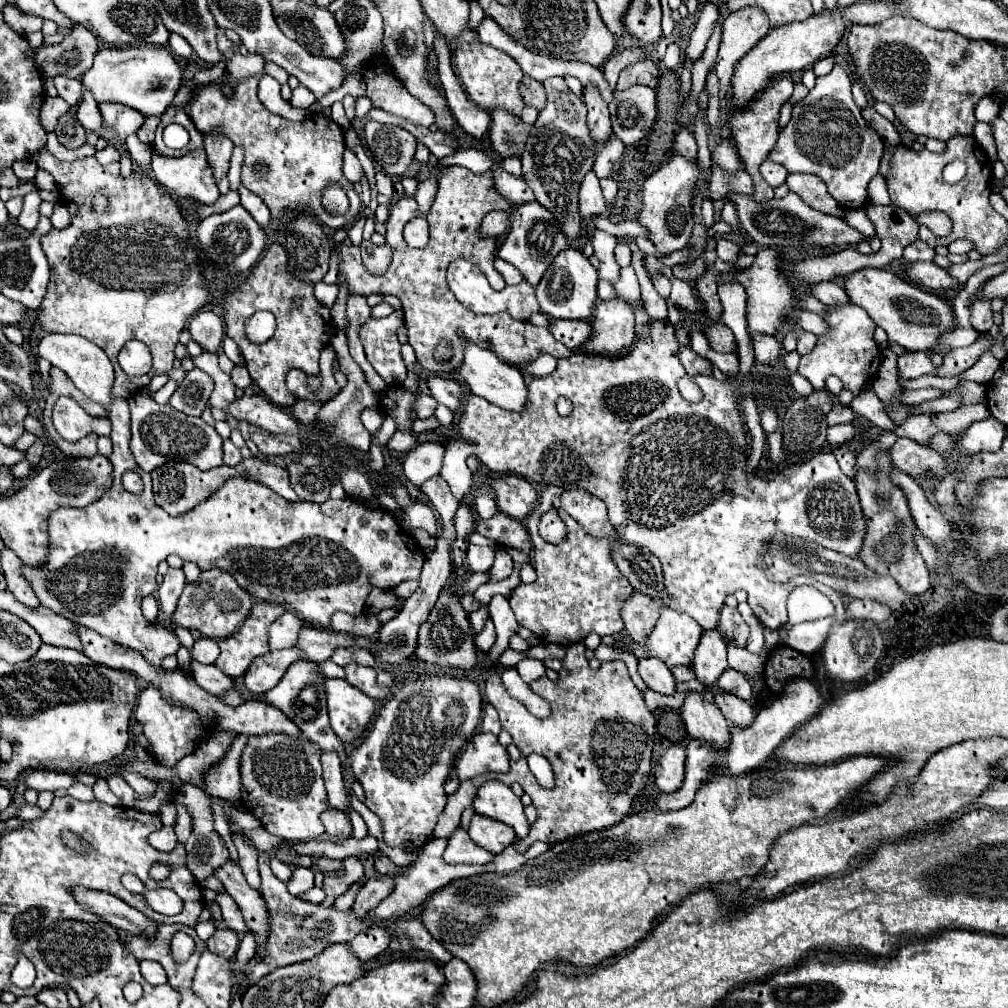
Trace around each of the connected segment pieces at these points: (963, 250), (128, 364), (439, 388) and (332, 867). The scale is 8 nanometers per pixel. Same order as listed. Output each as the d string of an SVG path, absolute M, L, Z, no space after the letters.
M956 240L952 242L948 247L948 251L951 254L966 254L971 249L974 249L974 244L969 240Z
M130 340L120 351L118 363L120 363L122 371L132 375L132 377L146 375L152 367L152 355L144 343L140 343L138 340Z
M430 377L428 379L428 387L432 391L432 397L446 405L452 413L456 413L460 409L460 401L462 401L462 387L458 381L450 381L450 379L440 379L440 377Z
M320 857L320 859L314 859L314 863L312 863L310 869L314 873L334 873L334 871L342 869L342 861L328 859L328 857Z

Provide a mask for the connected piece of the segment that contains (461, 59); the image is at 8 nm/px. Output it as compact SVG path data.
M470 31L458 39L458 45L454 51L454 63L456 63L458 77L464 85L464 91L478 107L490 111L490 109L494 109L494 105L502 105L502 109L510 109L510 113L520 117L522 107L524 107L520 91L518 91L520 79L522 79L522 69L508 53L480 43L478 35L474 31Z

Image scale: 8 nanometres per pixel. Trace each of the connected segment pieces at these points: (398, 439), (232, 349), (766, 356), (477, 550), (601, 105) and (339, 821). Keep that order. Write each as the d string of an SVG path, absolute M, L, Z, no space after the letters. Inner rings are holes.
M396 431L396 433L390 437L390 441L388 441L386 447L388 447L390 451L404 453L404 451L410 451L414 445L416 445L414 433L400 433L400 431Z
M228 336L223 340L222 348L227 357L234 362L235 365L243 365L245 363L238 345Z
M756 335L754 337L754 353L758 363L772 363L782 355L782 343L776 337Z
M470 545L466 552L466 562L472 572L488 572L493 565L496 549Z
M584 87L584 103L588 107L590 137L594 137L594 141L598 145L604 145L614 135L612 133L612 125L610 125L608 105L602 101L602 97L600 97L596 87Z
M328 809L322 813L322 825L326 827L326 833L330 839L348 839L352 837L352 823L346 813L338 813L336 809Z

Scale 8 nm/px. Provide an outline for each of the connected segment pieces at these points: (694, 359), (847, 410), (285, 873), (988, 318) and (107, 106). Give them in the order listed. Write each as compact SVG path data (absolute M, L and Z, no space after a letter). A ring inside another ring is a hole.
M676 325L676 337L680 341L680 361L690 377L697 375L710 375L710 361L696 355L690 347L688 347L688 333L684 331L682 325Z
M832 397L832 401L836 401L836 407L832 407L832 411L828 413L828 425L840 425L840 423L852 423L858 415L852 411L850 405L842 405L838 397Z
M276 855L270 857L270 867L272 867L274 875L276 875L280 881L284 881L284 883L288 883L288 879L292 877L292 869L290 869L290 865L286 865L284 861L280 861Z
M974 297L970 303L970 323L978 333L986 333L992 327L992 309L986 297Z
M100 103L100 113L104 117L104 123L112 127L122 139L134 135L144 123L142 113L138 113L136 109L128 109L120 103Z

